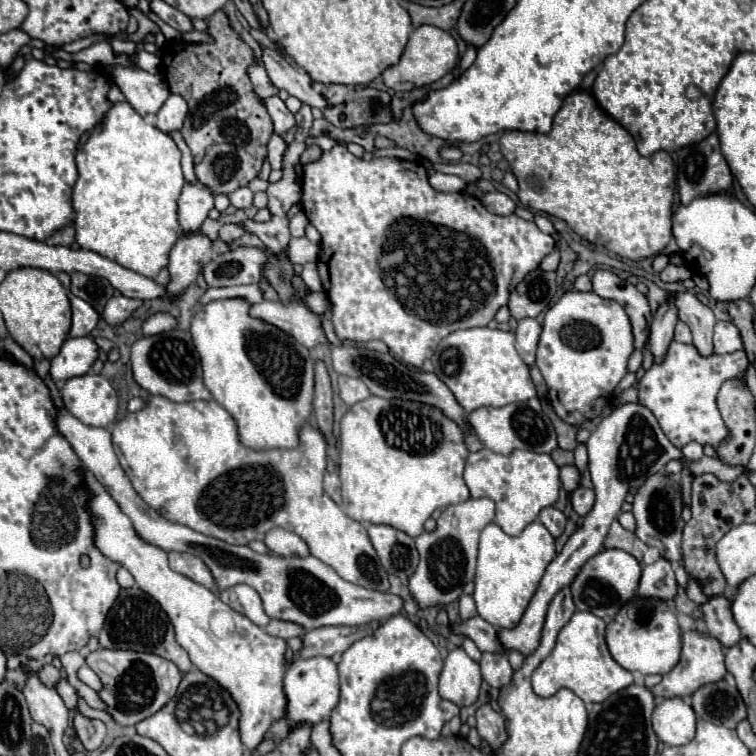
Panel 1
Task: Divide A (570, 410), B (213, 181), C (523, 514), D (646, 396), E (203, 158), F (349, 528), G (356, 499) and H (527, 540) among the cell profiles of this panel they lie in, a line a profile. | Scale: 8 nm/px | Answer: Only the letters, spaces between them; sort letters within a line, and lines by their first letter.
A
B E
C
D
F
G
H

